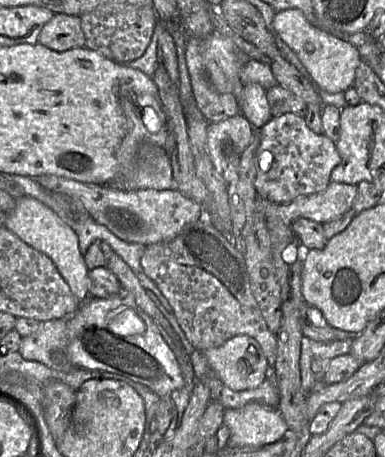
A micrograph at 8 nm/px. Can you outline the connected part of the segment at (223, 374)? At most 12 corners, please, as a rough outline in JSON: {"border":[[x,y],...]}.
{"border":[[238,335],[203,352],[233,391],[251,390],[270,374],[255,339]]}

